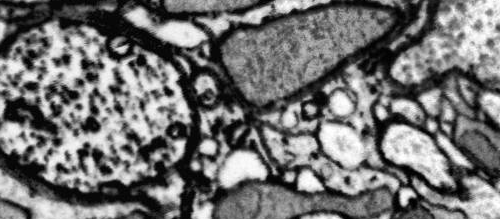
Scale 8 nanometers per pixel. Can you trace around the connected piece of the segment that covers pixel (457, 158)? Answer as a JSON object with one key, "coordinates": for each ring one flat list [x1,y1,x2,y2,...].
{"coordinates":[[438,131,438,133,434,135,434,139,436,139,438,147,444,151,444,155,450,159,450,163,452,163,454,167,464,169,464,171,476,171,476,163,452,141,452,137,448,137,448,135,444,135,442,131]]}

